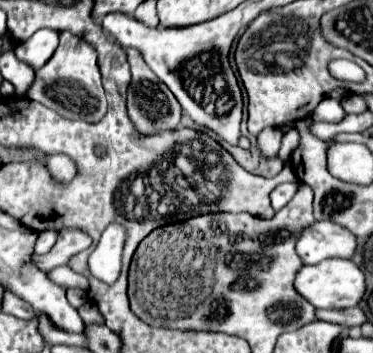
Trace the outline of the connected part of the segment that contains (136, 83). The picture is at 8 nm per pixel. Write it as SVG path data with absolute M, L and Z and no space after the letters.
M129 48L129 64L133 74L129 86L129 118L133 126L137 126L137 132L141 136L149 136L149 134L159 134L163 130L179 128L181 106L173 96L173 92L157 78L157 74L153 74L153 70L149 70L149 66L145 66L145 58L141 58L139 50Z

